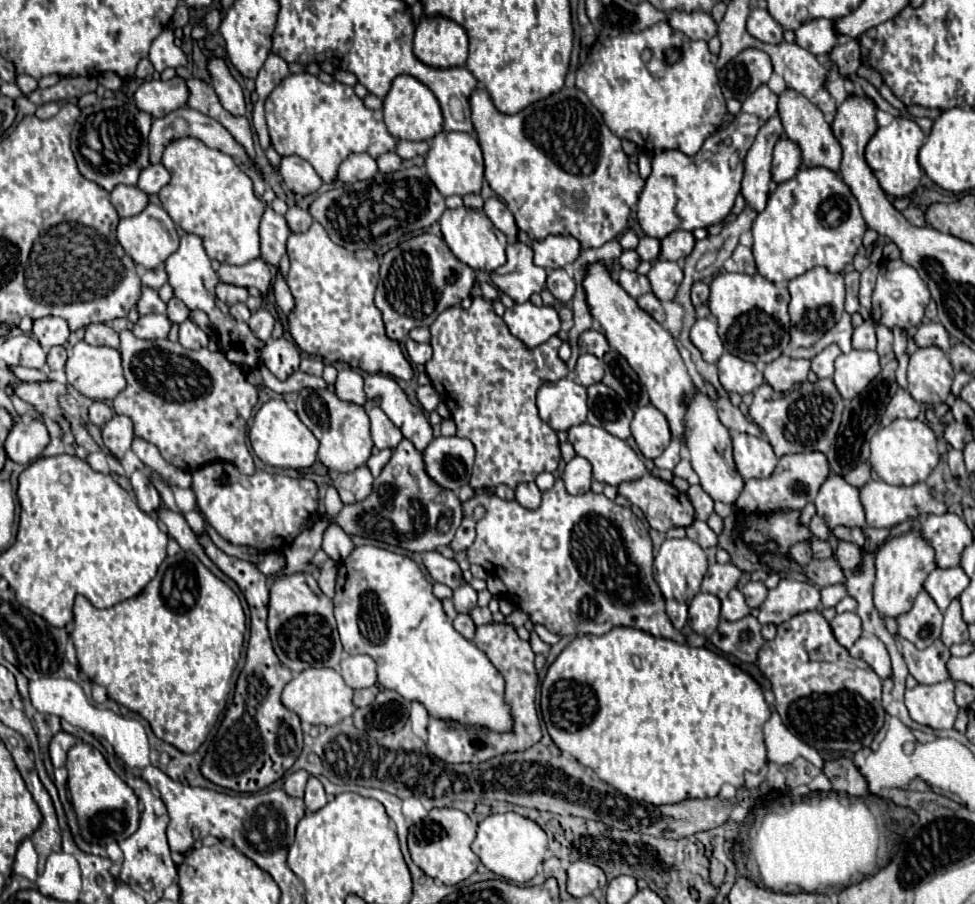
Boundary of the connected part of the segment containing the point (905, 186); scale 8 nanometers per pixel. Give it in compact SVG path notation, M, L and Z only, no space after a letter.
M895 117L887 127L879 127L877 133L871 137L871 141L867 143L867 151L865 151L867 163L873 169L875 177L879 179L881 189L889 197L907 197L917 189L923 175L917 163L917 153L919 147L923 145L923 139L925 135L913 119Z

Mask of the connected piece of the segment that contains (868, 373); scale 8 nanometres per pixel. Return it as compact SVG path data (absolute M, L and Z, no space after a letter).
M849 351L837 357L833 381L843 399L857 397L881 371L877 351Z

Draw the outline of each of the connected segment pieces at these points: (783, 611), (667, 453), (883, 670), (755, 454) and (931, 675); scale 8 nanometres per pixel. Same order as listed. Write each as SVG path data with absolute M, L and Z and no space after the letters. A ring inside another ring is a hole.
M783 577L775 589L769 591L765 603L759 607L759 623L781 625L791 617L821 607L819 587L809 581Z
M673 439L671 441L671 445L653 461L659 469L673 469L677 463L679 463L679 449L681 449L681 445L679 445L679 441L677 439Z
M873 635L859 637L855 641L855 645L849 649L849 653L851 653L851 657L859 657L859 659L867 661L881 679L891 675L889 653L887 653L885 645L881 645L881 641L877 641L877 637L873 637Z
M747 433L733 435L733 457L743 479L769 477L777 465L777 457L769 441Z
M901 639L901 655L909 667L909 673L923 685L933 685L945 679L951 679L947 669L945 669L945 661L951 657L949 649L937 639L933 641L933 645L929 645L927 649L917 649L913 643L909 643L907 639Z

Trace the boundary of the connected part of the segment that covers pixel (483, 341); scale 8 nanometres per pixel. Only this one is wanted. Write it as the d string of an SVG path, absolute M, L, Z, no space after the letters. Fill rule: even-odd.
M475 297L469 309L463 307L445 309L445 313L441 313L437 321L433 321L429 331L431 331L429 343L433 347L433 357L425 363L425 371L431 379L431 385L439 393L441 401L451 411L451 419L457 425L457 435L471 439L477 449L469 485L473 489L481 489L505 483L515 489L515 485L521 481L535 481L535 477L541 471L555 471L561 461L559 439L557 433L549 429L545 421L539 419L535 393L545 381L557 381L569 373L565 361L561 361L557 355L561 339L553 335L549 341L533 349L525 347L525 343L521 343L517 337L509 333L505 321L495 313L493 303L483 297Z

